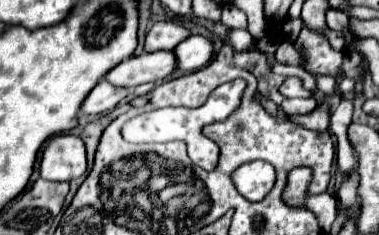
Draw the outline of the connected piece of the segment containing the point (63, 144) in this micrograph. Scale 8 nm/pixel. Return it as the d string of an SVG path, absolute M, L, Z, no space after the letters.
M55 135L47 141L41 159L41 177L49 181L71 181L87 171L85 143L77 135Z

